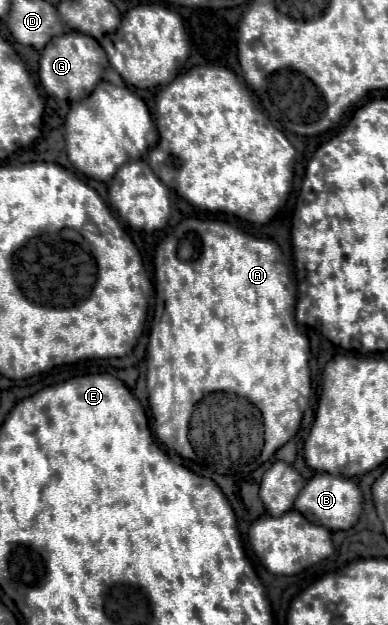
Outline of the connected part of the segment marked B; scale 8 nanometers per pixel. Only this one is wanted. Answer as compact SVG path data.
M320 472L314 474L308 480L308 484L302 488L294 508L298 512L304 512L304 516L308 516L312 524L320 524L328 530L348 530L362 514L362 492L356 486L356 482L350 478L340 478L340 476Z

